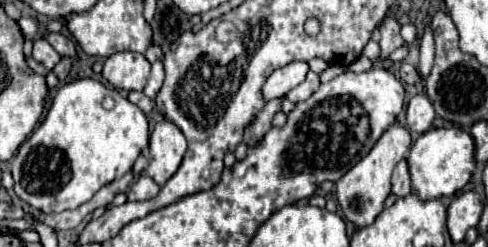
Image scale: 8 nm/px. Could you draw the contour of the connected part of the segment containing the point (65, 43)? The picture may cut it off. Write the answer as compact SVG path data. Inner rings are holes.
M51 32L51 34L45 34L45 40L47 40L61 56L75 56L75 44L73 44L67 36Z

